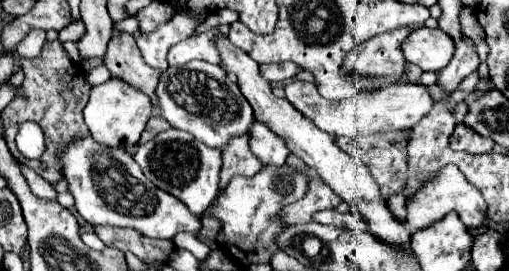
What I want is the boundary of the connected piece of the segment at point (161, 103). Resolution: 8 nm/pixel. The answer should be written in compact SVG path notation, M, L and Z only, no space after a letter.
M192 60L184 66L168 66L156 86L158 96L158 116L164 118L172 128L186 130L194 138L220 148L234 134L244 134L254 122L254 114L238 84L230 82L226 72L220 66Z

